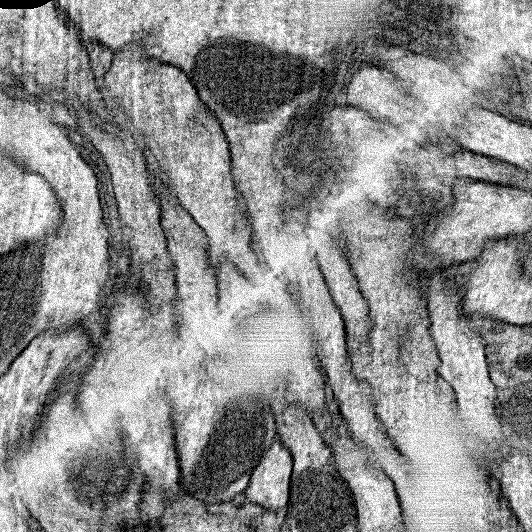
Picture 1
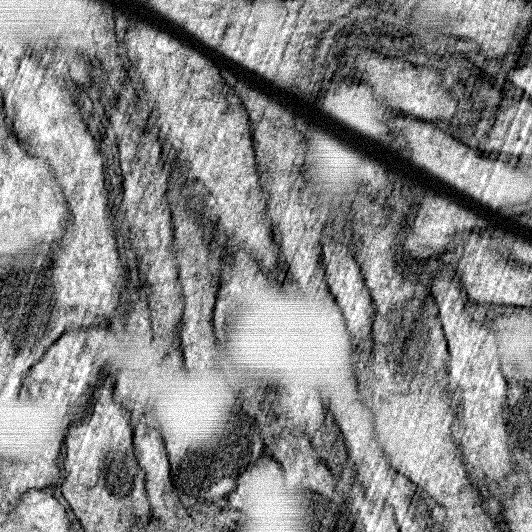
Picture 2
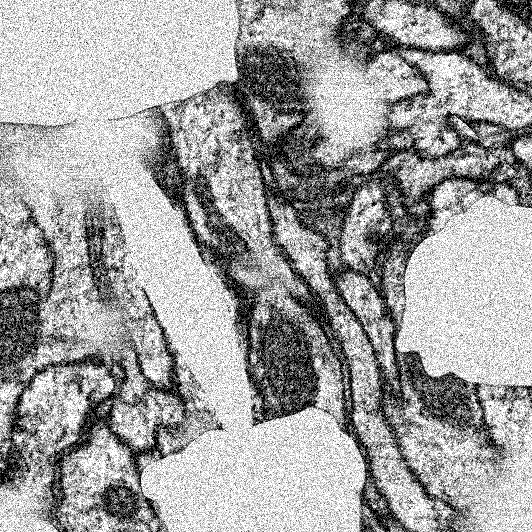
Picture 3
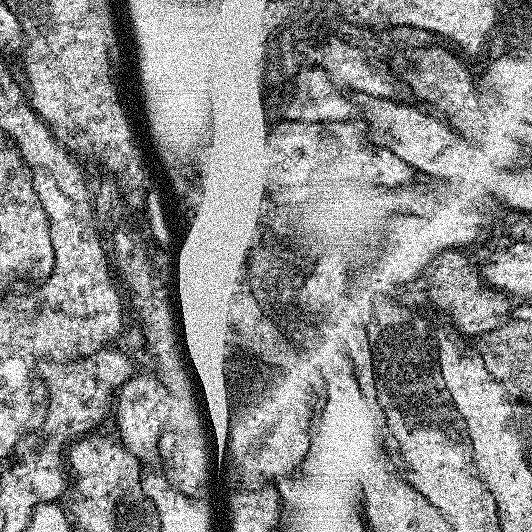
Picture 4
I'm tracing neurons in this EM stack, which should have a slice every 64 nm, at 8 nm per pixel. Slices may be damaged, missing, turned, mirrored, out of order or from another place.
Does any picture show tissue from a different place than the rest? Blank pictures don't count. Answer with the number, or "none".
none

